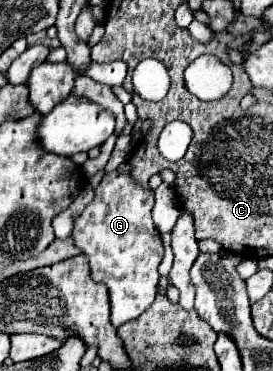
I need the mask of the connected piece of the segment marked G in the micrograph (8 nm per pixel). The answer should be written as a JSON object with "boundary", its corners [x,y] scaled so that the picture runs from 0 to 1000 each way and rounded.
{"boundary":[[[407,461],[348,504],[341,542],[275,590],[260,644],[326,693],[333,752],[385,763],[407,806],[407,871],[443,881],[502,860],[568,806],[575,720],[597,698],[597,650],[553,590],[568,520],[480,482],[473,466]]]}

